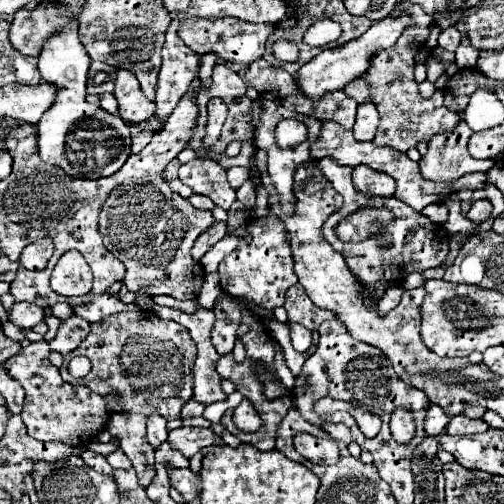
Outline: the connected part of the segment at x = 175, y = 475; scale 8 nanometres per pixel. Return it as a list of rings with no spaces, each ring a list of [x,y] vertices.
[[[171,469],[169,483],[185,497],[187,503],[199,495],[199,477],[191,473],[191,469]]]

